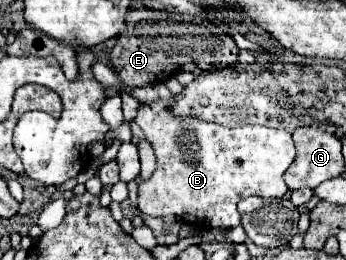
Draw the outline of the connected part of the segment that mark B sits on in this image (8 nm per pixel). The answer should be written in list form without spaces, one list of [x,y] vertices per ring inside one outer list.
[[[174,100],[142,104],[136,116],[158,156],[154,174],[138,186],[138,208],[142,214],[174,214],[188,224],[208,222],[212,228],[230,230],[240,226],[236,204],[242,198],[282,198],[288,192],[282,176],[296,156],[288,130],[268,126],[226,128],[192,116],[174,116],[170,112],[172,106]]]

